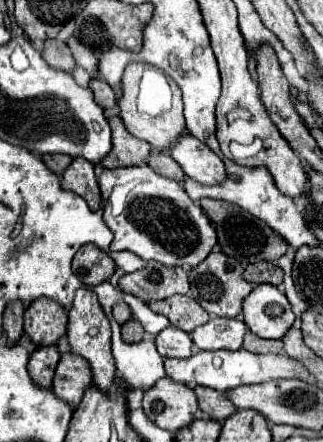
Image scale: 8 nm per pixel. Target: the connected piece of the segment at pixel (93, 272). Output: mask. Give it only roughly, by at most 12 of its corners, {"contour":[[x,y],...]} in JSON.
{"contour":[[82,245],[72,271],[88,287],[114,275],[114,261],[96,245]]}

